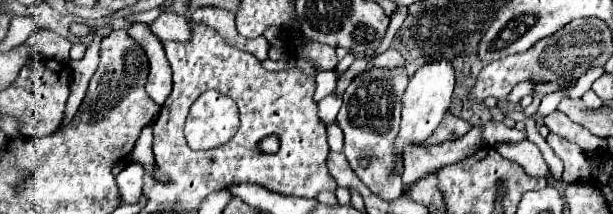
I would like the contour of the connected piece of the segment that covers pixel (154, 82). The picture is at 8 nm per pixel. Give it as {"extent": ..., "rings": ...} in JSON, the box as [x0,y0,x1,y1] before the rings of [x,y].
{"extent":[127,23,171,105],"rings":[[[143,23],[131,25],[127,33],[143,47],[149,59],[149,77],[145,83],[145,91],[157,105],[163,105],[171,93],[171,69],[165,51],[161,49],[161,41],[153,37],[153,33],[149,33],[149,25]]]}

